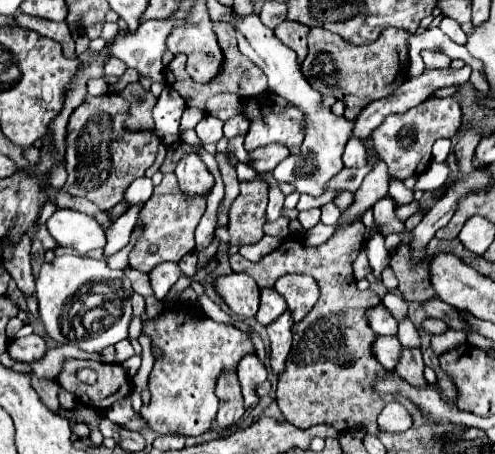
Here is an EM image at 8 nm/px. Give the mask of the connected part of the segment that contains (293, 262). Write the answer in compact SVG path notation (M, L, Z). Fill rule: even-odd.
M353 223L337 233L319 247L307 247L303 241L287 237L279 249L265 255L261 261L251 263L243 255L231 255L231 267L235 273L247 273L257 281L259 287L273 287L275 279L285 273L311 275L321 291L319 301L311 313L295 325L293 347L285 361L285 371L279 375L277 404L285 419L299 427L309 429L313 425L331 425L339 433L363 427L369 435L381 437L377 429L377 417L383 407L393 399L393 395L377 395L369 391L369 379L385 371L373 355L369 355L369 343L373 341L373 331L365 323L365 309L377 305L381 299L373 291L357 291L351 263L357 257L359 247L363 247L363 223Z

